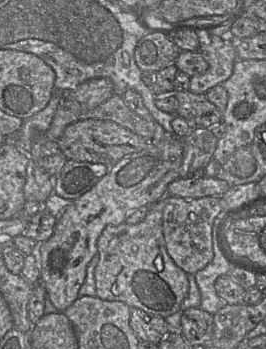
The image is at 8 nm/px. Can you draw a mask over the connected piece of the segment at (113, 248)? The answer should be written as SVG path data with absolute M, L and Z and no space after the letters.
M164 197L148 207L147 215L137 224L123 222L108 225L97 240L99 262L94 278L96 296L102 300L122 301L129 307L166 318L180 311L189 291L187 273L169 256L162 232Z

